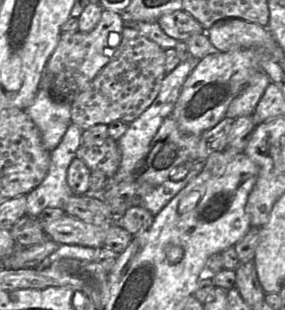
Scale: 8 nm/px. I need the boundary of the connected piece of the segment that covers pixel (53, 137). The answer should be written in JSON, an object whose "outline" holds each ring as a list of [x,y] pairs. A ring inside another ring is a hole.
{"outline":[[[40,88],[25,111],[39,129],[44,147],[53,151],[71,124],[71,104],[55,99],[47,89]]]}

